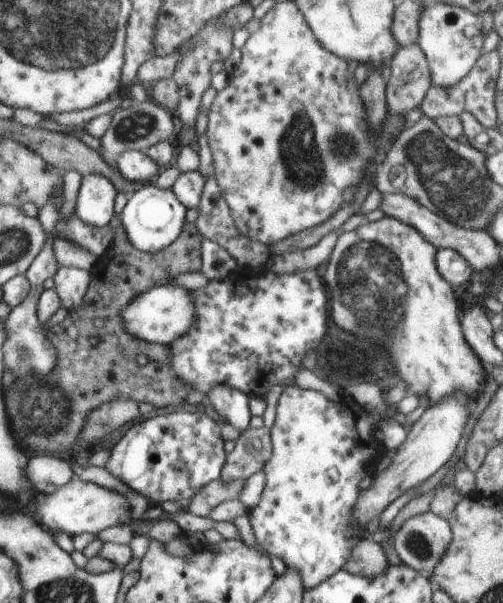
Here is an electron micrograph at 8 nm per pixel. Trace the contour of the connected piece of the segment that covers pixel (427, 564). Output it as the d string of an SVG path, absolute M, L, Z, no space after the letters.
M428 511L405 520L393 536L394 551L400 562L427 576L434 571L437 563L445 555L453 534L448 520Z

